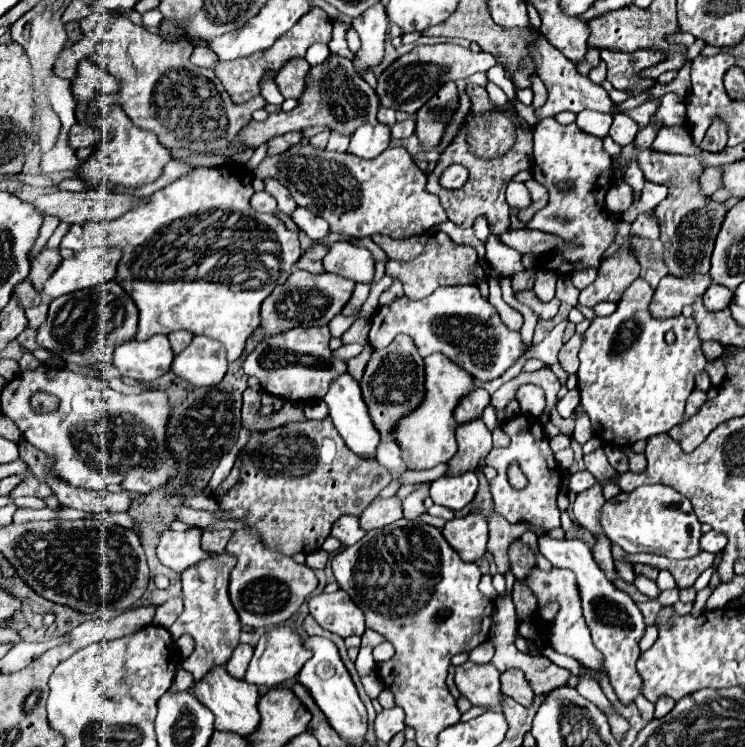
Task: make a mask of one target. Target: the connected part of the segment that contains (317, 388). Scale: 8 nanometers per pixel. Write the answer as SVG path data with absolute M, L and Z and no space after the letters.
M329 326L319 328L293 328L285 334L271 336L255 346L255 350L245 358L243 370L247 376L257 376L265 392L283 396L287 400L309 400L323 398L329 390L329 382L339 374L347 372L343 360L331 358L329 350Z

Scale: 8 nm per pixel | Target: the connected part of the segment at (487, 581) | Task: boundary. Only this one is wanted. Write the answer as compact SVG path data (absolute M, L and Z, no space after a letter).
M490 573L484 574L480 580L478 588L482 594L490 599L495 599L497 597L497 592L492 584L493 576Z

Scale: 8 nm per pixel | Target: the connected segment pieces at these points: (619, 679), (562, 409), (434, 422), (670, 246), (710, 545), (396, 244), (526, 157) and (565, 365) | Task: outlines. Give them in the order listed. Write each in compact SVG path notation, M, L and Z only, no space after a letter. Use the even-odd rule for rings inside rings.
M545 534L545 536L539 536L539 550L555 568L569 568L575 572L581 602L583 602L583 618L591 630L595 648L603 654L609 682L623 704L633 702L641 694L641 678L635 672L637 670L635 662L639 660L639 654L641 654L639 640L643 638L647 628L641 610L637 608L637 604L627 592L619 590L611 580L605 578L605 572L601 572L599 564L595 564L591 550L587 548L583 540L579 538L555 540L549 534Z
M569 392L567 396L563 396L563 398L557 402L557 412L559 412L563 418L569 418L569 416L573 414L573 410L575 410L577 404L579 404L579 392L577 392L577 394L575 394L575 392Z
M435 352L425 358L425 388L427 388L427 396L421 408L405 416L393 432L393 438L403 448L405 462L415 470L433 468L441 462L449 462L455 456L457 422L453 420L453 408L465 394L469 394L475 388L475 382L473 382L473 376L469 376L469 372L465 372L463 368L457 368L457 364L453 364L447 356L441 356L439 352Z
M633 144L621 148L621 170L611 170L611 180L621 180L625 176L629 160L635 160L643 170L645 178L655 184L665 184L669 188L669 196L653 210L653 216L659 220L661 226L661 242L665 246L665 266L671 276L685 278L693 274L707 274L709 272L709 258L713 252L715 236L721 228L725 208L717 202L709 202L697 186L697 178L703 170L703 164L695 156L675 154L661 154L647 150L637 150ZM713 206L713 208L705 208Z
M707 532L701 536L701 550L705 552L711 552L711 554L719 554L727 544L727 538L721 534L721 532Z
M427 234L411 236L405 240L393 240L387 236L373 236L373 240L375 240L375 244L379 244L385 250L385 254L391 260L413 260L413 258L421 256L421 250L425 250Z
M510 117L515 124L516 129L516 141L513 148L509 148L509 152L505 152L505 156L497 156L493 160L479 160L479 156L473 156L473 152L469 152L469 144L465 144L465 138L455 138L451 142L451 146L441 154L439 162L437 162L437 168L433 170L433 174L429 176L427 180L427 190L437 194L441 198L441 206L445 208L449 220L453 220L457 226L461 228L469 228L473 226L473 220L481 214L485 214L489 218L489 228L495 232L495 234L501 234L501 232L509 232L509 206L505 202L505 188L507 188L507 182L521 170L527 170L531 168L531 159L533 152L533 134L532 131L525 131L519 122ZM449 164L461 164L469 170L469 180L465 182L463 188L457 188L457 190L449 190L449 188L441 188L439 184L439 178L441 178L441 172L445 172L445 168L449 168Z
M573 334L573 338L569 342L565 342L563 350L559 352L559 364L567 374L575 374L579 368L579 348L581 348L581 338L583 334Z

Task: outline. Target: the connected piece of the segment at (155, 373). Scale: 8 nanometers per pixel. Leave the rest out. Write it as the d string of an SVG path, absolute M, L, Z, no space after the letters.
M153 336L145 342L129 340L115 348L113 364L121 372L121 376L153 382L163 376L173 362L173 352L167 336Z

